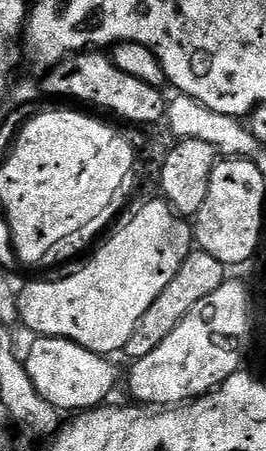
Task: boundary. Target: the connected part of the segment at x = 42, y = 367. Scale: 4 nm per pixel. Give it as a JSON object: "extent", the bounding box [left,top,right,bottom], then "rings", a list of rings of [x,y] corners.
{"extent":[25,337,119,413],"rings":[[[39,337],[34,340],[36,343],[28,349],[25,354],[25,366],[37,393],[49,401],[59,412],[82,413],[91,410],[92,407],[98,407],[108,402],[107,397],[115,387],[119,375],[115,372],[115,367],[111,364],[110,358],[93,353],[81,345],[77,345],[72,339],[52,339],[50,337]]]}

